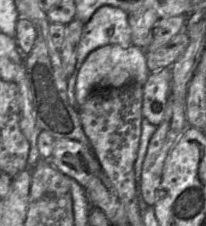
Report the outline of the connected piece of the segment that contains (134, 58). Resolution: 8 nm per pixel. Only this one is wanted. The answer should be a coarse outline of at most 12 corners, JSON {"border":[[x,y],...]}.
{"border":[[106,45],[81,65],[77,106],[96,89],[144,85],[144,49]]}

